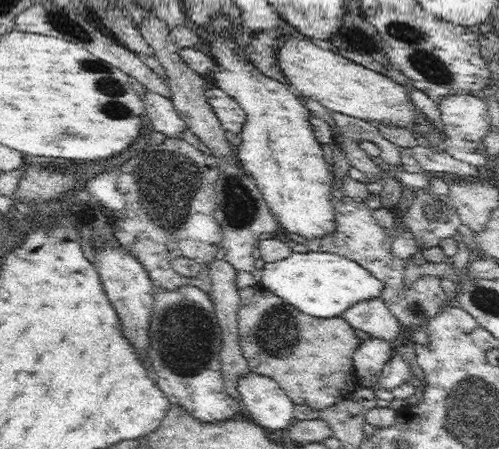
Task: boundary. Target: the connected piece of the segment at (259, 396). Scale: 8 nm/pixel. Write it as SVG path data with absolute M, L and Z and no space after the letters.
M250 372L237 381L237 388L241 392L242 409L252 414L251 417L255 418L257 426L277 431L293 423L293 407L296 407L296 404L274 379Z

